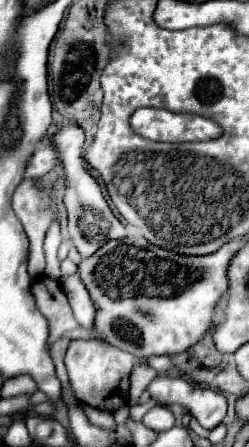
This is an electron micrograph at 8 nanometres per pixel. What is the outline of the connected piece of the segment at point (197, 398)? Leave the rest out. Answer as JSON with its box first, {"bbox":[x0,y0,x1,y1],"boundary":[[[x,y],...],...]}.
{"bbox":[149,376,225,430],"boundary":[[[157,376],[149,384],[149,393],[162,405],[185,405],[205,430],[213,430],[225,418],[225,396],[221,392],[201,388],[183,378]]]}

